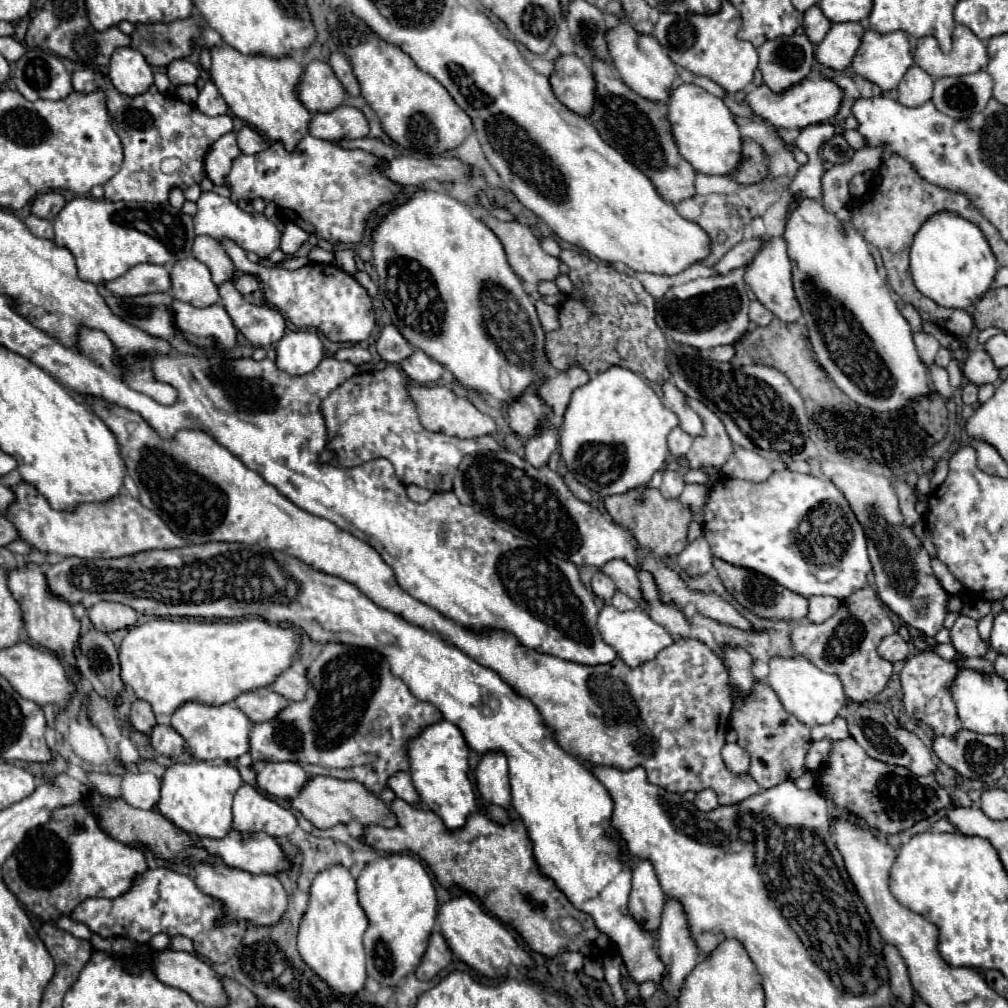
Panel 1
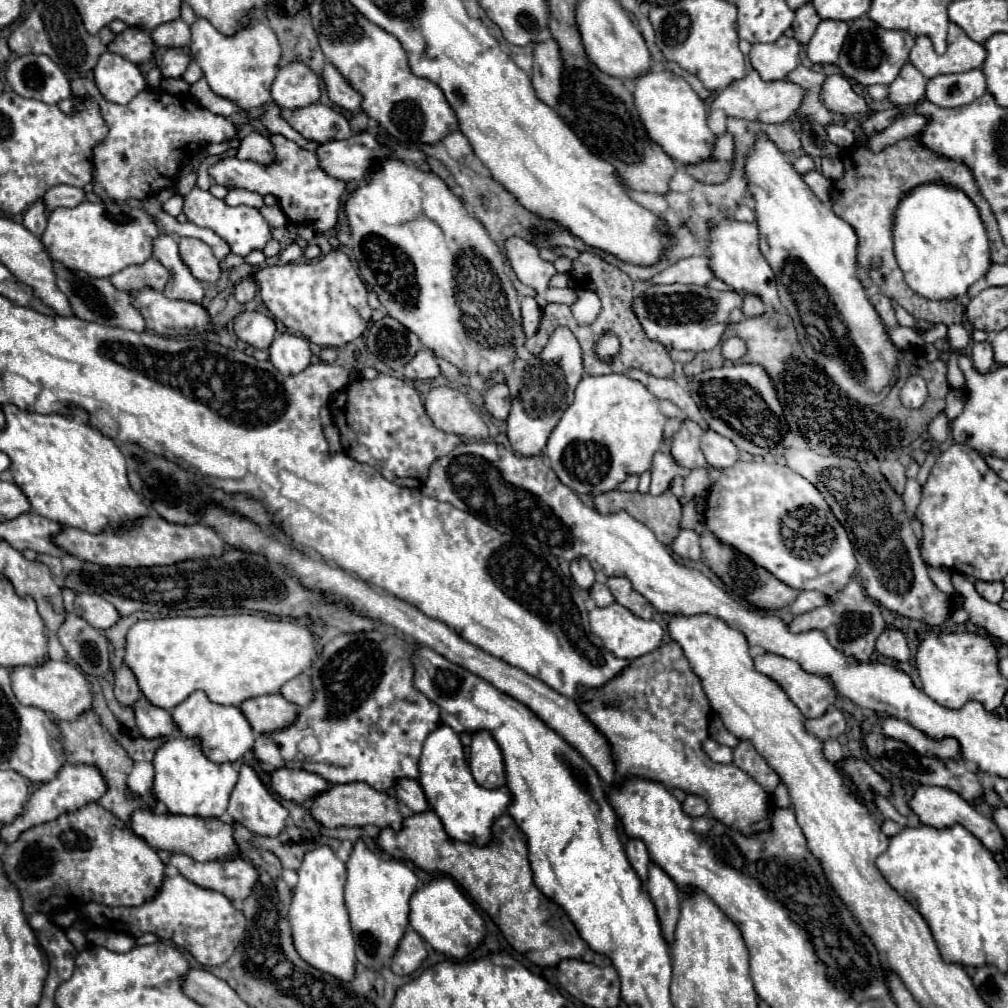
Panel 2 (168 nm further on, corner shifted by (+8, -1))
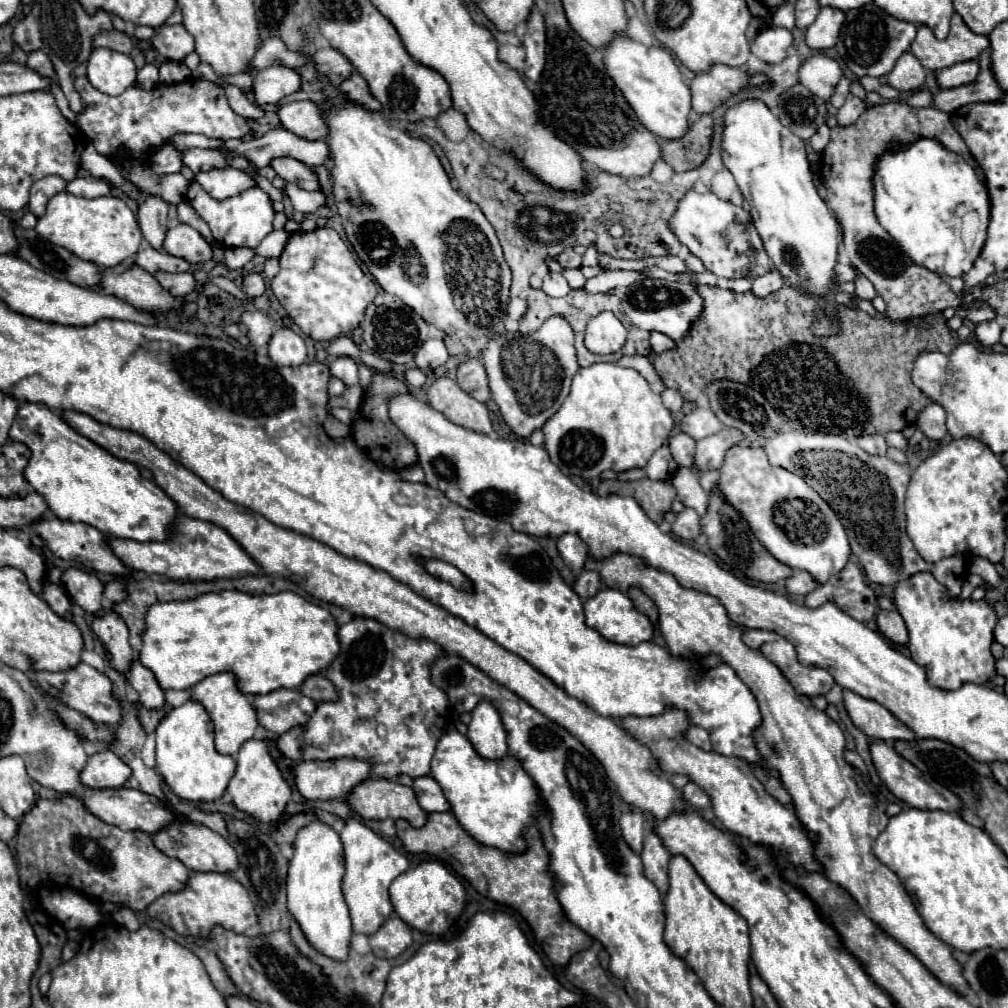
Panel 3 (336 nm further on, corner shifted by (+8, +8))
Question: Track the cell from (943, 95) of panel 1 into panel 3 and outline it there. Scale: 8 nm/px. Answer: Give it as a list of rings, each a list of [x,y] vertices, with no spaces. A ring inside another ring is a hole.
[[[968,60],[968,62],[960,62],[950,68],[940,70],[936,74],[936,80],[938,80],[940,88],[956,88],[962,84],[970,84],[970,80],[974,80],[974,76],[978,76],[978,62]]]

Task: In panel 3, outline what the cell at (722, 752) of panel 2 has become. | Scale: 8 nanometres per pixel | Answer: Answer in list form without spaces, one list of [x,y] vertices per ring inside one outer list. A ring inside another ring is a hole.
[[[690,726],[690,728],[686,728],[684,738],[686,738],[690,744],[694,744],[694,746],[698,746],[698,748],[702,748],[702,750],[710,750],[710,738],[706,736],[706,730],[704,730],[704,728],[694,728],[694,726]]]

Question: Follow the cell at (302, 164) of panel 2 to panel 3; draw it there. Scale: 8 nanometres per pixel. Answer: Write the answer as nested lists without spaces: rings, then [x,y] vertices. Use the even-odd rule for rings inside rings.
[[[188,148],[180,152],[182,164],[188,166],[192,172],[204,172],[210,168],[226,168],[226,160],[218,156],[218,152],[212,150],[200,150],[200,148]]]

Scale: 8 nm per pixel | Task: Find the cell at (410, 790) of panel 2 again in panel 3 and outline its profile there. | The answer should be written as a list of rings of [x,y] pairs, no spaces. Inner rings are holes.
[[[420,776],[414,780],[414,792],[418,798],[418,804],[428,812],[448,812],[450,810],[450,802],[446,800],[442,788],[438,786],[438,782],[432,776]]]

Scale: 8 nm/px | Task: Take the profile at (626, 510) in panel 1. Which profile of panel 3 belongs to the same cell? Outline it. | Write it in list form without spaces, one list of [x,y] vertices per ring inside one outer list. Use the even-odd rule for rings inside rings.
[[[650,478],[634,480],[634,482],[620,482],[620,480],[602,480],[598,486],[600,496],[608,494],[632,496],[638,500],[640,508],[654,520],[656,524],[662,522],[664,514],[670,510],[672,500],[676,498],[676,490],[670,482],[652,482]]]

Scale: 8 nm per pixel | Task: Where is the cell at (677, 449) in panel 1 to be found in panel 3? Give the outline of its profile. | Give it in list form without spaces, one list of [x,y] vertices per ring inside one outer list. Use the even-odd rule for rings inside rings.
[[[666,388],[666,390],[662,392],[662,400],[664,400],[664,406],[666,406],[670,412],[678,414],[678,412],[682,410],[682,404],[684,404],[684,400],[682,400],[682,396],[680,396],[680,392],[678,392],[678,390]]]

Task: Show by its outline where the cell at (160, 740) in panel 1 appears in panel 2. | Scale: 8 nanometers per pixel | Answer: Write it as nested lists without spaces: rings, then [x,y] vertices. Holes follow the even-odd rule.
[[[144,697],[134,705],[134,715],[136,715],[136,727],[148,739],[170,737],[172,731],[176,729],[170,711],[150,705]]]

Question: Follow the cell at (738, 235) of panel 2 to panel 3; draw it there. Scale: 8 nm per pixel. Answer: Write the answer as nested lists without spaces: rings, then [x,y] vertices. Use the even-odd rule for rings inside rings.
[[[688,190],[684,198],[678,202],[676,212],[668,220],[670,230],[676,238],[688,246],[688,250],[698,256],[704,266],[722,278],[754,278],[772,268],[772,260],[768,258],[762,238],[756,232],[750,212],[732,202],[720,200],[712,192],[696,192]]]

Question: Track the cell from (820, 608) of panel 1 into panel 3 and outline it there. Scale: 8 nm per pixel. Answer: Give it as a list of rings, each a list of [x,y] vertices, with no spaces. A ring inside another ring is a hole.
[[[796,570],[790,578],[786,578],[786,590],[792,596],[804,596],[818,588],[818,582],[804,570]]]

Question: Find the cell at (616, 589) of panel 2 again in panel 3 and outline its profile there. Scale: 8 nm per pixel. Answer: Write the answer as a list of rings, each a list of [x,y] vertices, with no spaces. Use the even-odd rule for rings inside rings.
[[[630,588],[626,594],[634,600],[634,606],[638,608],[638,612],[642,612],[644,616],[648,616],[654,624],[658,622],[658,610],[656,610],[654,602],[652,602],[642,590],[638,590],[638,588]]]

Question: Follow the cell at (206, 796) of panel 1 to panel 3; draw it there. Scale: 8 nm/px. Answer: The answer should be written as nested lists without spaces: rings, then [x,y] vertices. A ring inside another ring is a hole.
[[[186,700],[182,706],[172,708],[156,728],[156,762],[158,772],[172,792],[184,800],[218,800],[226,792],[230,776],[234,774],[236,760],[218,754],[214,748],[214,728],[208,712],[196,700]]]

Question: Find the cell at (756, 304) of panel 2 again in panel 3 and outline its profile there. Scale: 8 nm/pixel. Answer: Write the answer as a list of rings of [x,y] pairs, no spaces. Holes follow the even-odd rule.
[[[772,268],[768,274],[758,276],[758,278],[752,280],[752,292],[756,296],[768,296],[768,294],[780,290],[784,286],[784,282],[786,282],[784,276],[776,268]]]

